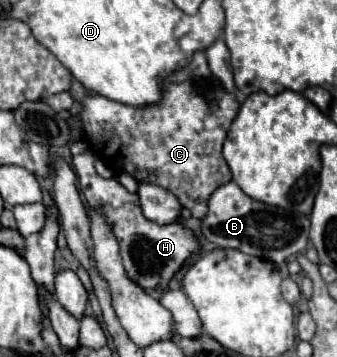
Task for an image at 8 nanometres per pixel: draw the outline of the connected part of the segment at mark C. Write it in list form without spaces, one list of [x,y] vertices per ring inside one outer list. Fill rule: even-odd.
[[[197,51],[193,55],[193,59],[173,71],[171,75],[167,75],[161,81],[161,99],[151,103],[151,105],[143,105],[143,107],[133,107],[133,105],[123,105],[117,101],[111,101],[103,95],[97,93],[89,93],[83,101],[81,101],[81,111],[79,111],[79,133],[81,137],[87,141],[89,149],[103,159],[107,165],[111,165],[113,171],[125,171],[131,177],[135,177],[135,181],[139,183],[153,183],[159,187],[165,187],[167,191],[171,191],[181,207],[191,211],[191,217],[195,219],[203,219],[207,213],[207,199],[211,197],[211,193],[219,187],[231,181],[231,171],[221,155],[221,147],[223,141],[227,137],[227,131],[235,119],[239,111],[239,101],[235,93],[227,93],[221,87],[221,81],[209,71],[207,59],[203,51]],[[207,117],[221,117],[217,123],[217,127],[205,127],[205,119]]]

